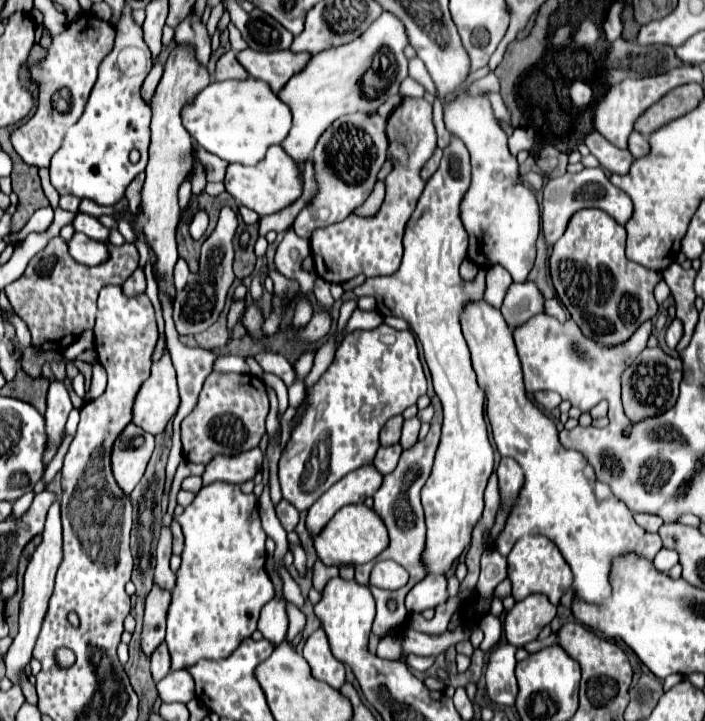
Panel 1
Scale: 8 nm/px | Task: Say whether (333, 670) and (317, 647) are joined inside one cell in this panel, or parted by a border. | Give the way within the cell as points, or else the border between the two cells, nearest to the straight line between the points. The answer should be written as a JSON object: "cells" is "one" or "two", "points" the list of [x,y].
{"cells":"one","points":[[329,659]]}

